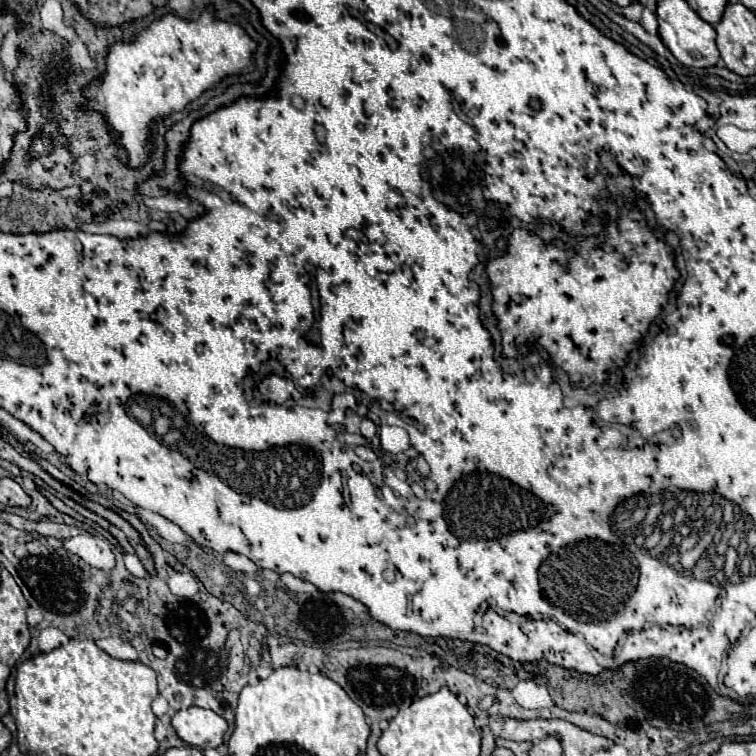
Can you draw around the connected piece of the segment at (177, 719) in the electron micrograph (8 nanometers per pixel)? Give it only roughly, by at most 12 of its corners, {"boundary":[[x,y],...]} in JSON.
{"boundary":[[198,706],[178,710],[178,738],[200,750],[218,748],[228,728]]}

